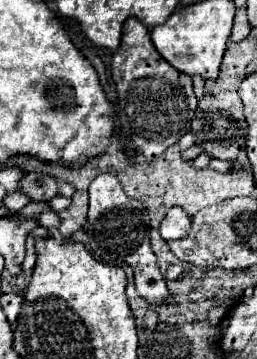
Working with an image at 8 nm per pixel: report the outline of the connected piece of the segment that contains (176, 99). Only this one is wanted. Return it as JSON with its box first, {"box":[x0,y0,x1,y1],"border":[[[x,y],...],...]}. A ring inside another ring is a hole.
{"box":[112,17,198,159],"border":[[[134,17],[124,23],[118,55],[112,59],[112,79],[118,91],[118,119],[122,133],[128,135],[146,159],[162,155],[170,145],[178,143],[190,131],[198,99],[192,91],[192,79],[172,69],[164,61],[150,39],[148,29]]]}

